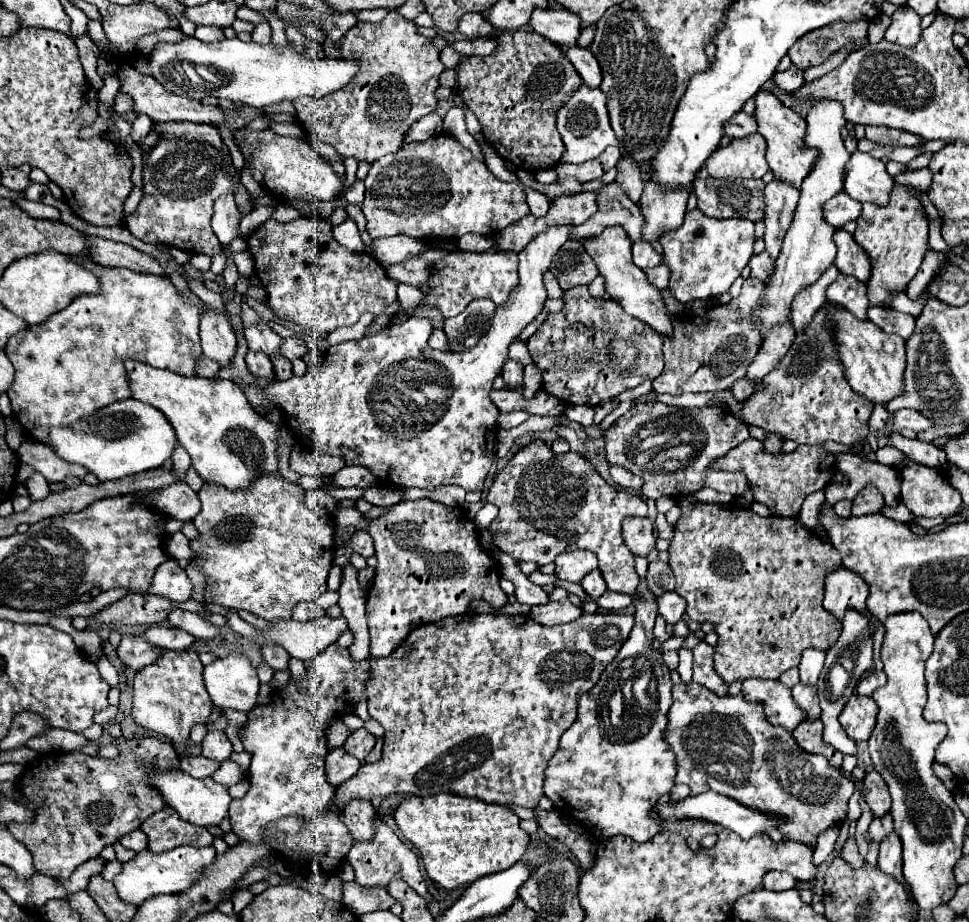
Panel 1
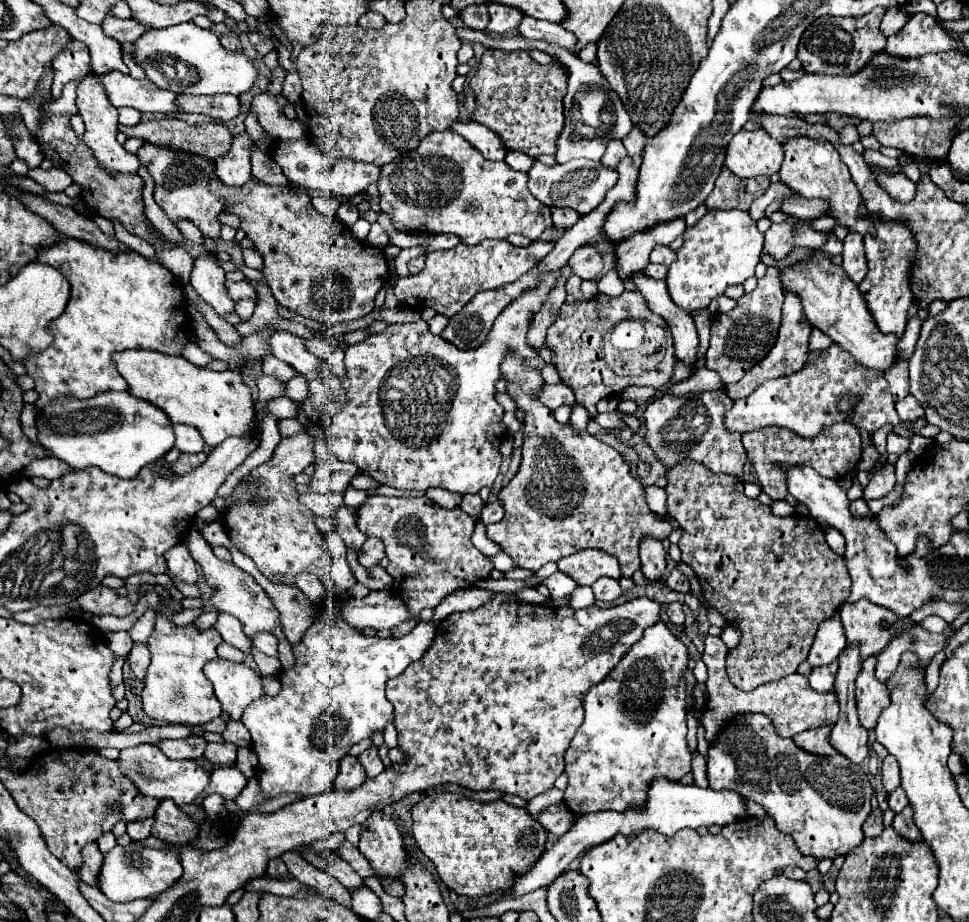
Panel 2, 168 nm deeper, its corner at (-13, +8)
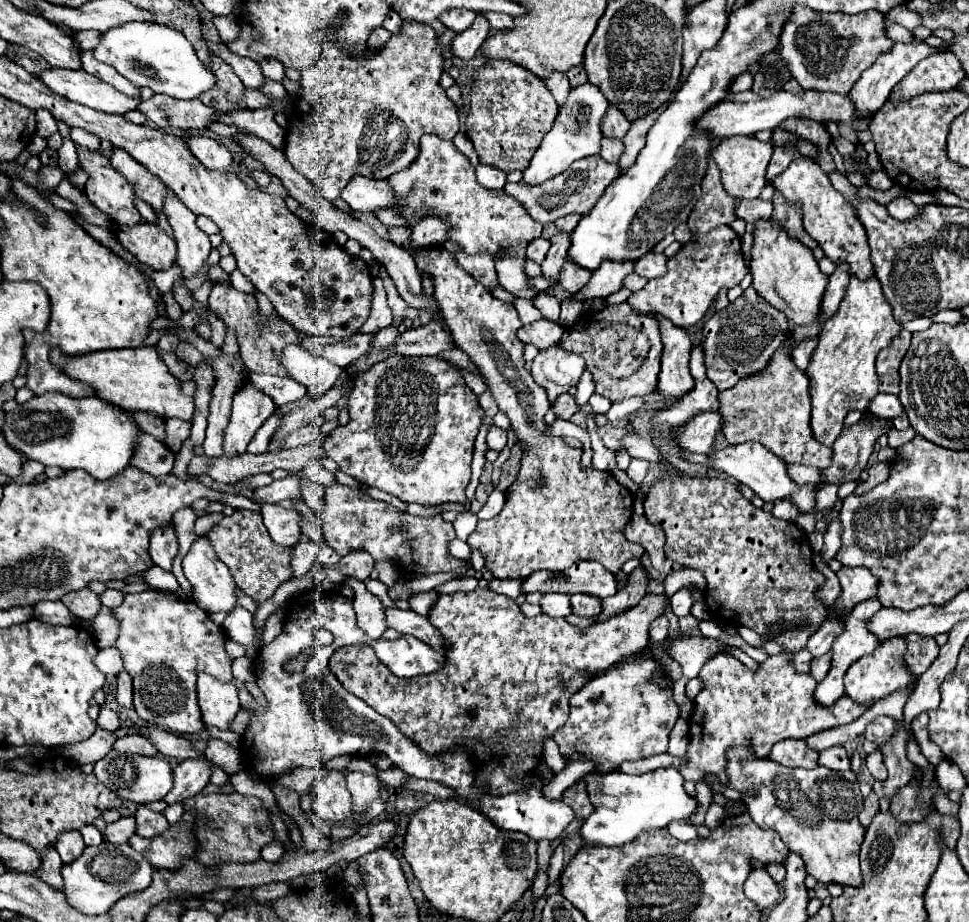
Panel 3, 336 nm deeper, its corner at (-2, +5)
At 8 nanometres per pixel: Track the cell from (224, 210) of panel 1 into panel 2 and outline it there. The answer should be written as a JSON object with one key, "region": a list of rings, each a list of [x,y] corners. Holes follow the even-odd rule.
{"region":[[[244,131],[234,137],[234,147],[230,147],[230,155],[226,155],[226,159],[216,159],[218,177],[222,179],[224,185],[242,187],[252,179],[250,147],[252,147],[252,137]]]}

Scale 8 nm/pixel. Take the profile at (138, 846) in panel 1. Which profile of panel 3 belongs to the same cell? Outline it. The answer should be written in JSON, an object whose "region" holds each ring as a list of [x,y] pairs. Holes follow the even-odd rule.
{"region":[[[121,816],[117,822],[111,822],[105,826],[103,838],[113,844],[125,844],[133,834],[135,834],[135,818]]]}

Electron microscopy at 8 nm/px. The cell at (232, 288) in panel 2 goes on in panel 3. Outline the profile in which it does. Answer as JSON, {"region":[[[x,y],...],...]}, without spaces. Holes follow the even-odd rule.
{"region":[[[213,282],[211,294],[209,294],[209,310],[223,320],[225,328],[235,330],[235,338],[239,344],[239,354],[243,364],[249,372],[257,374],[273,374],[273,376],[289,376],[289,372],[281,366],[281,354],[283,348],[289,344],[301,344],[299,332],[279,318],[275,312],[271,316],[261,316],[259,306],[253,294],[245,294],[233,286]]]}

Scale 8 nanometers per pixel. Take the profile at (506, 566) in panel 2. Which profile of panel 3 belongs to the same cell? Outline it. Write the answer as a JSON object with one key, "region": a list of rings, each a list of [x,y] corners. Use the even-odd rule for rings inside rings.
{"region":[[[453,538],[451,542],[449,542],[449,556],[451,558],[457,558],[457,560],[463,560],[463,562],[469,562],[469,558],[471,558],[471,550],[469,550],[469,544],[467,542],[463,542],[463,540],[459,540],[459,538]]]}

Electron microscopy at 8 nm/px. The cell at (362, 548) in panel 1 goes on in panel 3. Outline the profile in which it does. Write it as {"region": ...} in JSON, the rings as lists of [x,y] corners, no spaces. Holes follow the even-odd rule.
{"region":[[[355,550],[337,562],[337,570],[349,578],[363,582],[373,572],[373,564],[375,560],[371,558],[371,554],[367,554],[365,550]]]}

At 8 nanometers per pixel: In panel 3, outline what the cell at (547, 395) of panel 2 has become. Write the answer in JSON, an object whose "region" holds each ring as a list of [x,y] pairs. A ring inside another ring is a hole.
{"region":[[[561,394],[561,396],[557,398],[553,410],[555,410],[557,416],[561,416],[561,418],[565,418],[565,420],[569,420],[575,412],[579,412],[579,408],[577,408],[577,404],[575,404],[575,398],[573,398],[571,394]]]}

